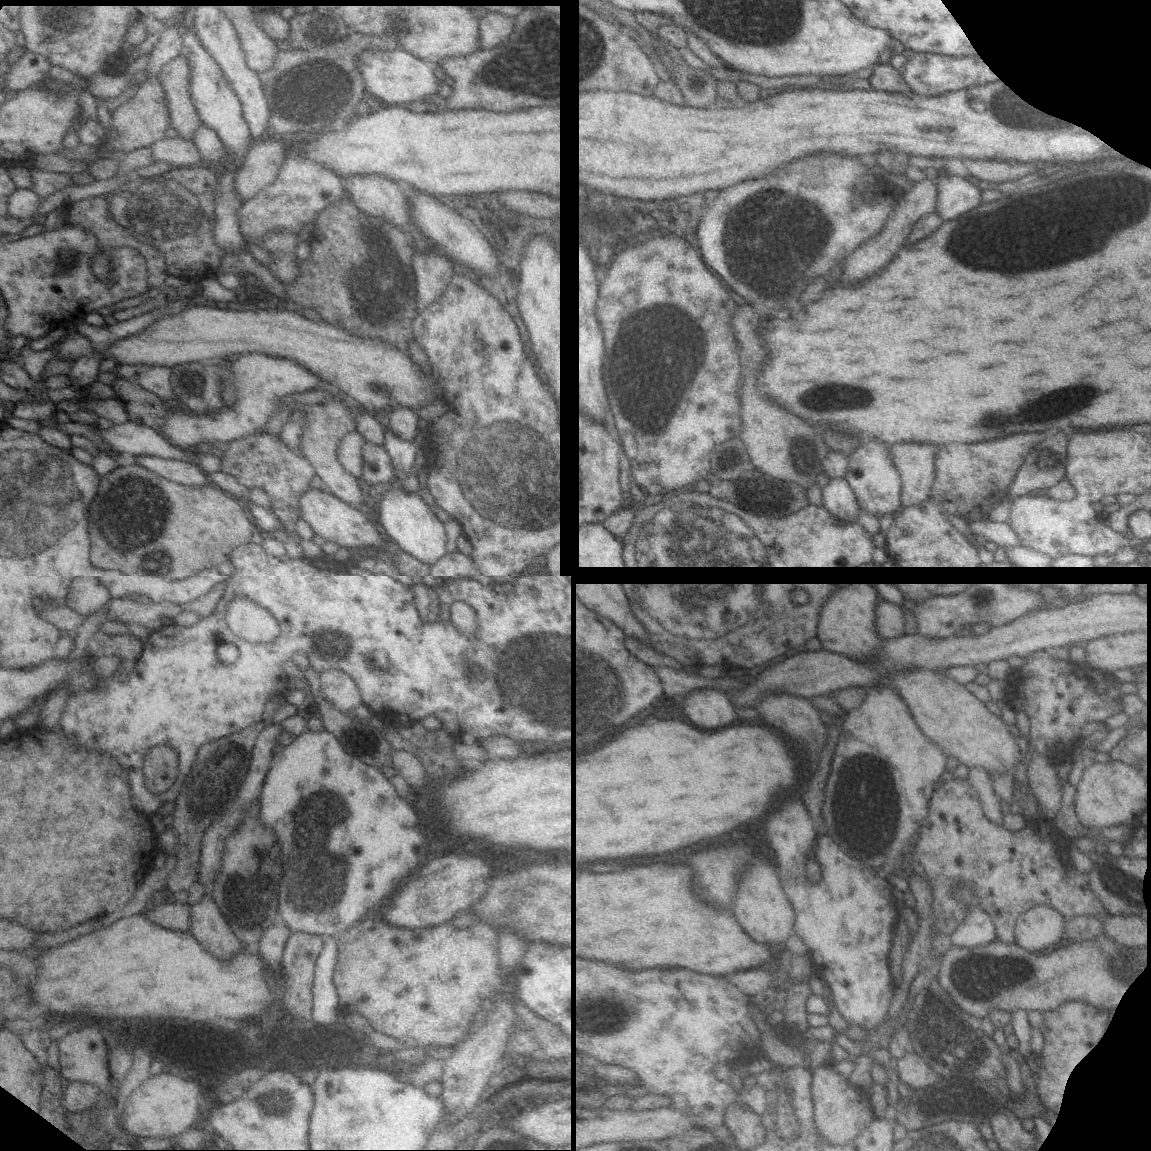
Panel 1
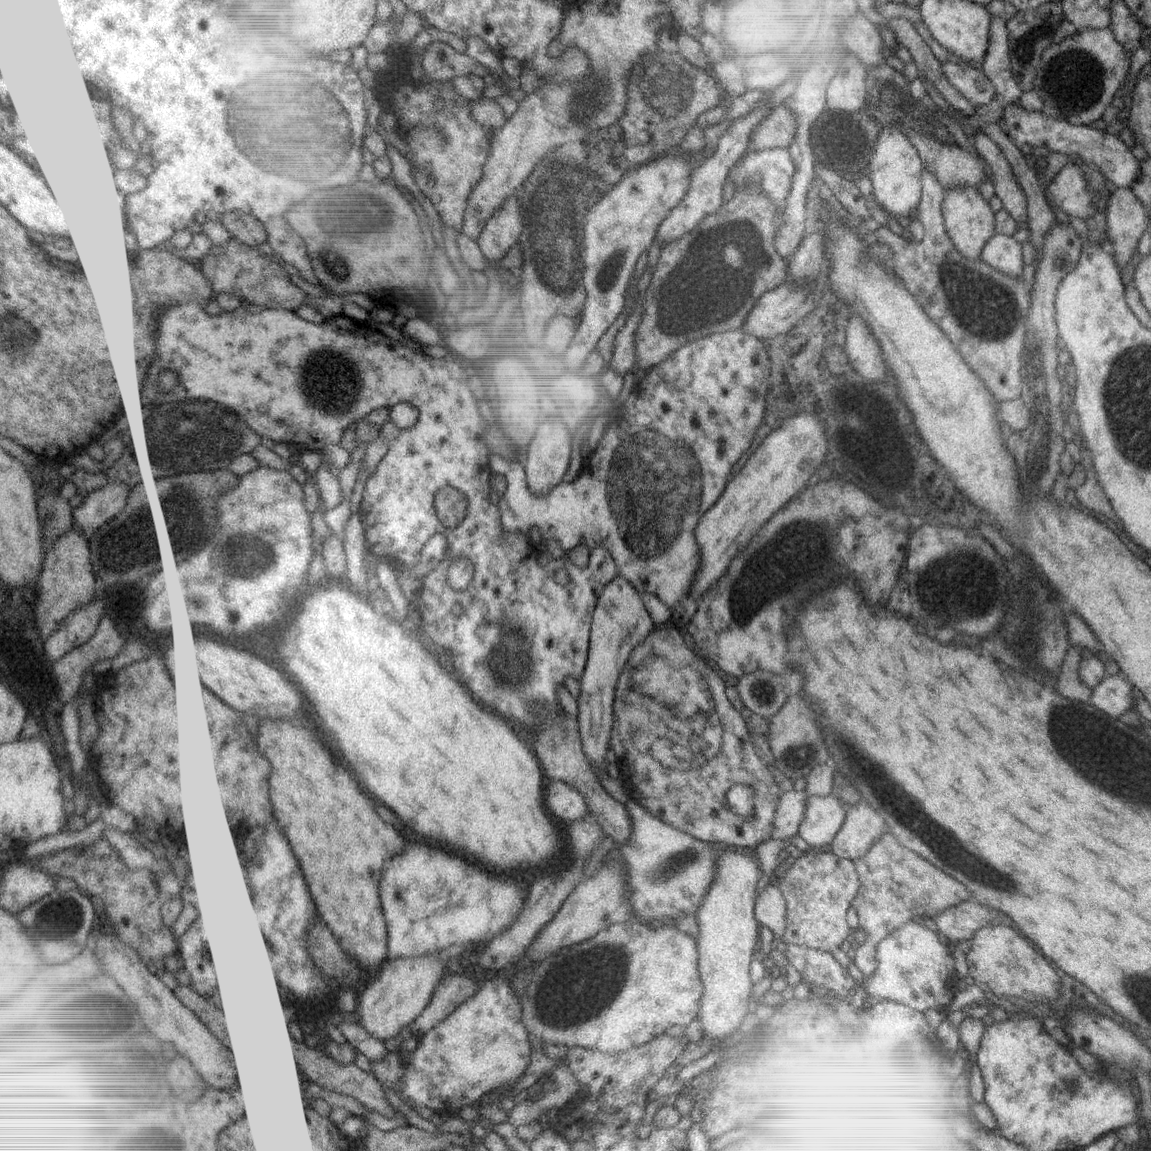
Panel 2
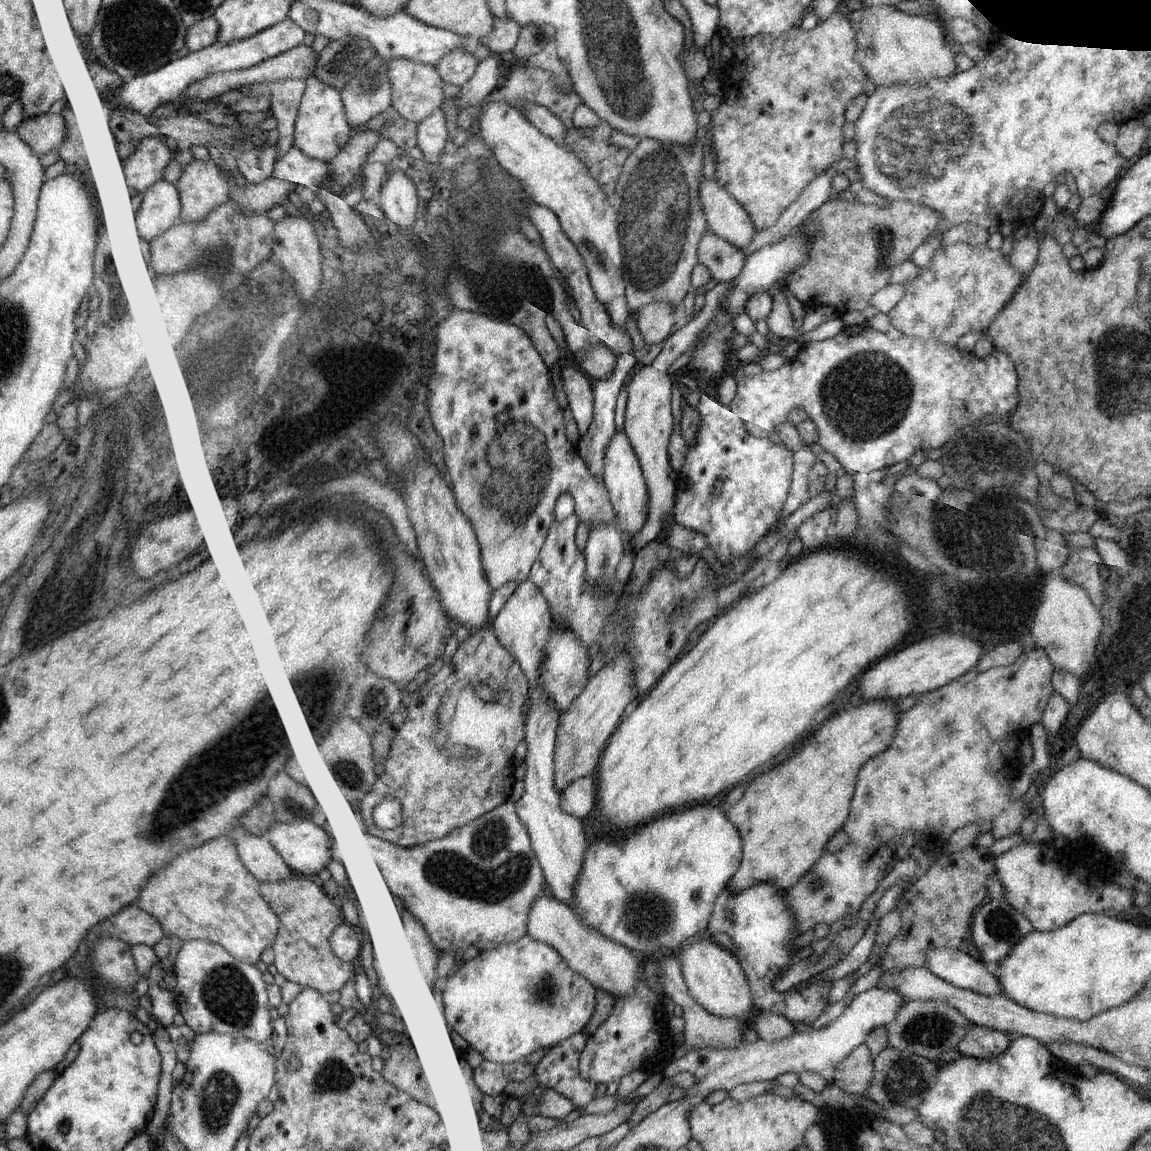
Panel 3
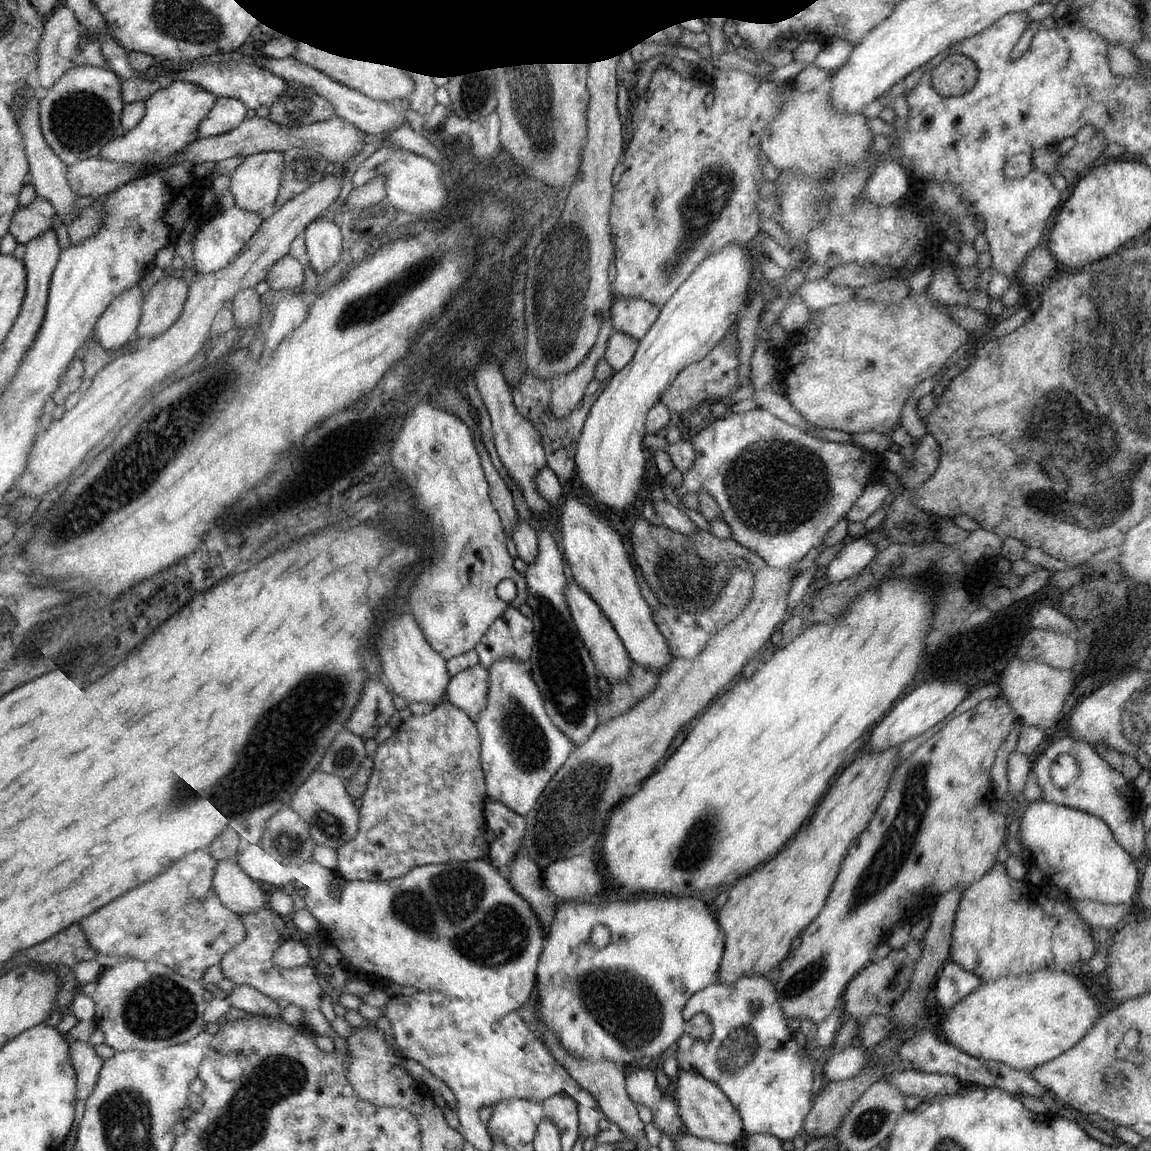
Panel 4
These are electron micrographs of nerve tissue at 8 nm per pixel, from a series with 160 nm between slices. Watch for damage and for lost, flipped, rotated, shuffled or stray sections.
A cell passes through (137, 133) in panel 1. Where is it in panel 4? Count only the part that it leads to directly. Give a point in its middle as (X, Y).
(374, 71)

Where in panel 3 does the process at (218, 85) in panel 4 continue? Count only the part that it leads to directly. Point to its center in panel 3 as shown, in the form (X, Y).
(400, 37)

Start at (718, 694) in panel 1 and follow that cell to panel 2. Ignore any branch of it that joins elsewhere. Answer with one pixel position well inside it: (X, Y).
(564, 802)

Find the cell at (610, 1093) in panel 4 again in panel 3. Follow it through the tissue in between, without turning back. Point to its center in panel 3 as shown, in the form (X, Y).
(608, 967)

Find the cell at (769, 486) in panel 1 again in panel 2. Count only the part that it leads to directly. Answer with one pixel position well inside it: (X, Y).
(757, 727)

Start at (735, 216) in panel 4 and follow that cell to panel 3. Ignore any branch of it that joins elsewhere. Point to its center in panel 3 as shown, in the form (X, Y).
(778, 128)

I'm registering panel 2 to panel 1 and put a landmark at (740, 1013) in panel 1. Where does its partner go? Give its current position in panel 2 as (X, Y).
(323, 1000)

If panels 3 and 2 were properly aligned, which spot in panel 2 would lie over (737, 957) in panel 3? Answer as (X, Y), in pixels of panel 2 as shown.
(360, 986)

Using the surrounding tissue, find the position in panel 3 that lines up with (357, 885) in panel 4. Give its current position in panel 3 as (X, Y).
(394, 847)

